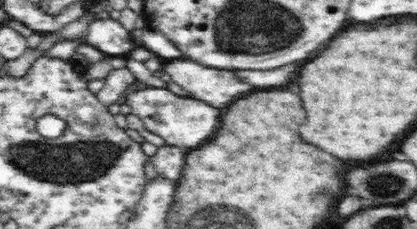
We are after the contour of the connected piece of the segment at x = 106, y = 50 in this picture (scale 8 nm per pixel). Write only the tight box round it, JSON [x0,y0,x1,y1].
[84,19,136,57]

